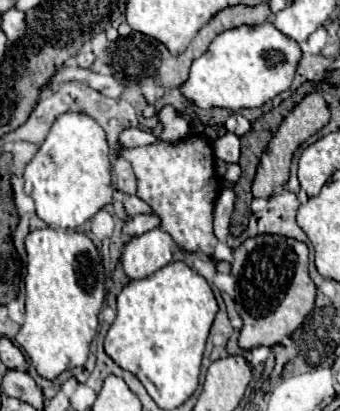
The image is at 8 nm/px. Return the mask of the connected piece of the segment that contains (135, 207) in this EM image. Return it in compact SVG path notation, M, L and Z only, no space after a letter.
M129 196L129 198L125 200L125 210L127 210L129 216L135 216L135 214L149 214L149 212L151 212L151 210L145 206L145 202L143 202L141 198L137 198L137 196Z

